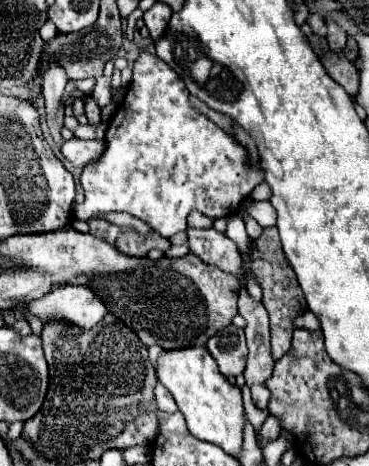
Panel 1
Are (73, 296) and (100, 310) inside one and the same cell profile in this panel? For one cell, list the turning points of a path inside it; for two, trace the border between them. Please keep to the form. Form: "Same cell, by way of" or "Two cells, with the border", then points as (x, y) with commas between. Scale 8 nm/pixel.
Same cell, by way of (84, 307)

